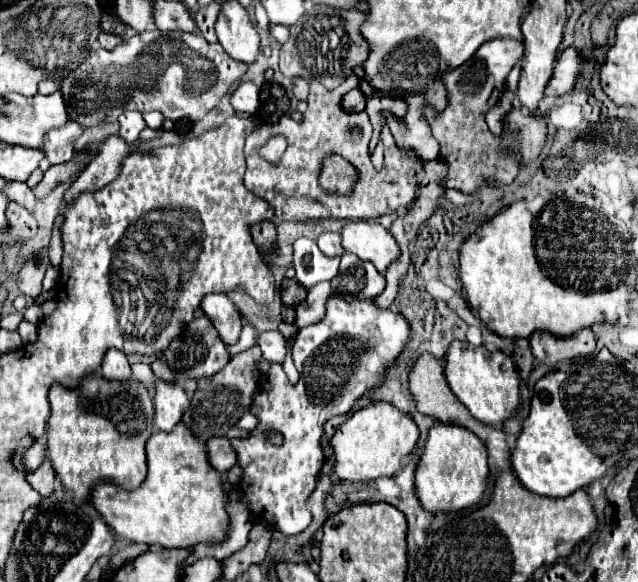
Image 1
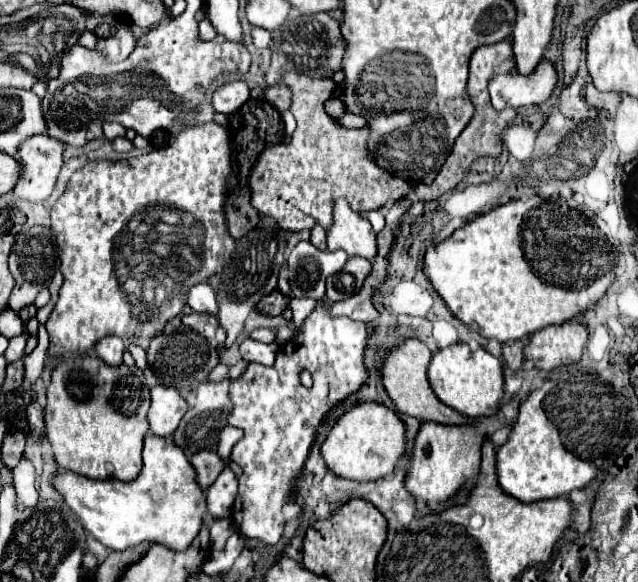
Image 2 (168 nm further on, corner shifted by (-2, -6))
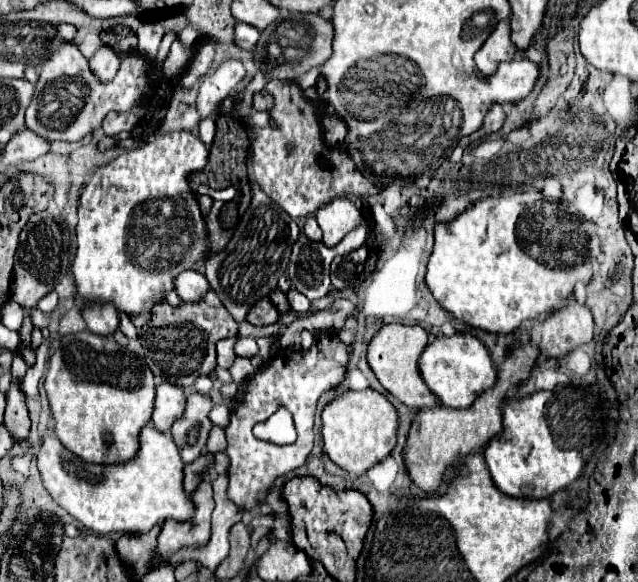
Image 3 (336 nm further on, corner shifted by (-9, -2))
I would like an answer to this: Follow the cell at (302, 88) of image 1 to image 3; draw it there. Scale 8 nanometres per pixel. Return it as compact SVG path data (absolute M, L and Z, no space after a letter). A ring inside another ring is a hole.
M257 91L257 93L253 95L253 109L255 109L255 111L267 111L269 107L271 107L271 97L269 97L265 91L263 91L263 93Z

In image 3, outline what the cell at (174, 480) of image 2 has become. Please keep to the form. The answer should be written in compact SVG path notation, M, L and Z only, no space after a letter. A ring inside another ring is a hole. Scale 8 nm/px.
M147 423L141 429L137 457L125 463L95 465L79 461L77 455L67 451L53 431L41 437L37 453L37 467L45 491L61 505L71 517L93 533L147 533L153 525L165 519L187 521L193 517L193 503L183 491L183 461L169 437Z

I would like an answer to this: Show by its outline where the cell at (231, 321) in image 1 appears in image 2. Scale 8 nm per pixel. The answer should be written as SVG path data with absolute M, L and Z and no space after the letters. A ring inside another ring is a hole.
M194 285L188 295L188 305L196 313L210 313L218 315L218 303L216 303L216 293L210 285Z

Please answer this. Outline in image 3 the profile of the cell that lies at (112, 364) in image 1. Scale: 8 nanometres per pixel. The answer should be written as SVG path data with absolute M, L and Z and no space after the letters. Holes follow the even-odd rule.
M85 305L81 315L87 323L87 329L99 335L111 335L119 327L119 313L111 305Z

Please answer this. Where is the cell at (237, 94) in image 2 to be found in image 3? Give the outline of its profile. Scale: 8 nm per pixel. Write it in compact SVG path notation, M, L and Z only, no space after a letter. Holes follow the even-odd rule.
M227 59L217 69L213 69L199 85L197 113L201 119L217 117L219 103L231 95L235 85L243 79L245 67L239 59Z

